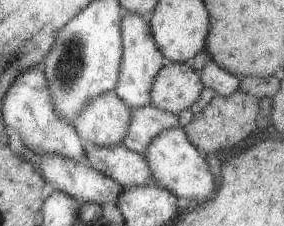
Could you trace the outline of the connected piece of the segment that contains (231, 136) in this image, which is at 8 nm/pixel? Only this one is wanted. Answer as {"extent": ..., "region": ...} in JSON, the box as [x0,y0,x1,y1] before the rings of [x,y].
{"extent":[184,89,260,155],"region":[[[239,89],[227,96],[215,95],[184,127],[187,138],[204,155],[217,153],[219,150],[225,152],[227,148],[235,148],[235,146],[238,148],[241,142],[257,129],[255,120],[259,116],[259,102],[260,99],[255,95]]]}

